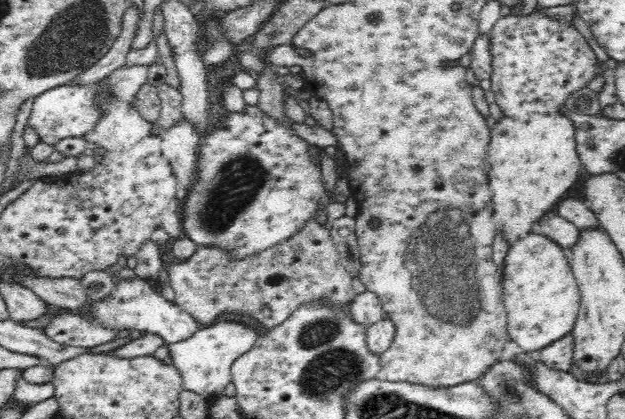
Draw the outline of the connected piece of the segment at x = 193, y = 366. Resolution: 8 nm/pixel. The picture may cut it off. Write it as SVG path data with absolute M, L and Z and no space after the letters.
M216 320L211 326L203 326L193 334L173 344L166 344L164 351L170 355L173 366L182 378L182 386L199 393L205 399L215 400L223 394L225 386L232 382L230 366L237 356L248 351L256 343L259 333L251 326L237 320Z

